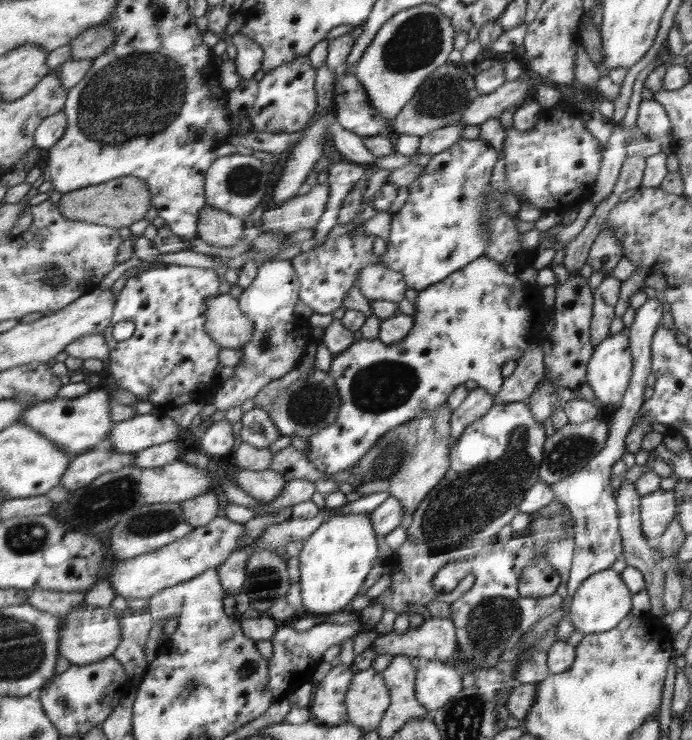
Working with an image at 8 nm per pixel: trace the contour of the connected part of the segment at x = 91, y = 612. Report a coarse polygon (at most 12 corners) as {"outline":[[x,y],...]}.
{"outline":[[82,603],[62,619],[61,656],[85,666],[122,640],[112,607]]}

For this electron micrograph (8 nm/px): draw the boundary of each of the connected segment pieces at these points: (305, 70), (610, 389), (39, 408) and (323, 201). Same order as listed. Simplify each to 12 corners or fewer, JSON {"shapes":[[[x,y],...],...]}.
{"shapes":[[[308,58],[266,73],[252,130],[299,132],[317,112]],[[629,335],[595,346],[586,378],[599,405],[624,398],[633,378]],[[110,396],[42,401],[20,422],[75,458],[104,445]],[[327,181],[274,205],[263,232],[314,229],[332,191]]]}

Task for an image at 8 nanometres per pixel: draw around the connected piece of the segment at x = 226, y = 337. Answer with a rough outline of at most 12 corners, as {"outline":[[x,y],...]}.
{"outline":[[229,293],[209,301],[209,334],[240,349],[256,324]]}

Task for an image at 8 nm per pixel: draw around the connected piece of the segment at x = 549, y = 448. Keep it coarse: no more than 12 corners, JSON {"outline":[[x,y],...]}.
{"outline":[[609,423],[566,424],[549,437],[540,469],[558,482],[604,448]]}

